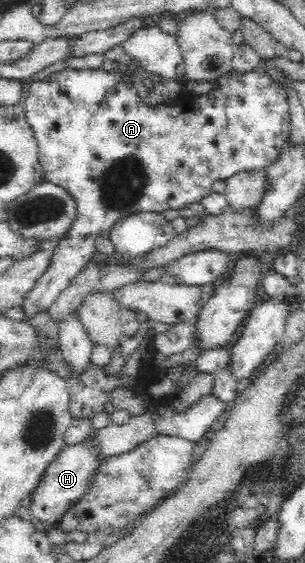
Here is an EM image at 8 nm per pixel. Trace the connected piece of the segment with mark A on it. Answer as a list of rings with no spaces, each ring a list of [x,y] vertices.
[[[103,67],[96,69],[75,69],[66,68],[64,70],[51,73],[44,80],[32,81],[28,89],[28,96],[22,100],[25,105],[25,116],[27,122],[31,125],[34,137],[38,144],[38,159],[45,173],[45,180],[51,181],[74,196],[76,200],[78,215],[72,222],[70,229],[63,235],[53,251],[53,258],[48,269],[44,271],[43,276],[35,283],[35,286],[28,291],[26,297],[22,301],[24,307],[24,315],[26,322],[38,315],[38,312],[47,310],[54,300],[68,287],[68,281],[74,279],[80,273],[88,261],[92,259],[92,255],[97,251],[95,243],[102,235],[107,235],[107,232],[112,229],[112,225],[122,217],[130,215],[130,213],[154,212],[160,213],[169,209],[182,209],[191,204],[201,202],[206,195],[212,191],[212,183],[214,181],[226,181],[228,177],[240,171],[248,171],[250,169],[265,169],[273,161],[276,161],[284,143],[289,141],[289,103],[287,102],[287,92],[280,83],[278,83],[266,69],[258,67],[246,73],[240,73],[232,69],[230,73],[224,74],[213,82],[213,88],[201,95],[183,94],[177,100],[169,103],[162,103],[156,106],[149,106],[138,96],[138,91],[134,88],[132,81],[128,75],[118,73],[118,71],[105,71]]]

